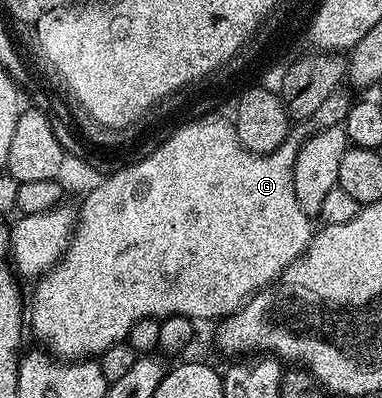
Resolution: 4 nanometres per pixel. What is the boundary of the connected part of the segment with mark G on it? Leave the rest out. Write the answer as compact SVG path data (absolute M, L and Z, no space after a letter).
M340 87L336 89L332 94L328 94L327 100L325 100L322 105L316 109L316 114L312 114L312 118L308 123L302 122L297 126L291 127L289 136L286 137L286 141L277 148L272 150L268 154L263 156L257 156L255 152L249 152L240 141L238 141L238 132L234 129L233 123L229 119L221 120L220 117L216 116L217 114L207 115L205 118L192 119L189 122L183 123L181 126L175 127L173 131L169 133L169 136L165 141L163 141L154 152L148 154L147 157L143 158L140 161L137 161L134 164L127 164L125 166L119 167L117 170L111 171L108 177L105 177L100 184L91 187L89 191L85 194L86 201L83 202L82 208L78 212L78 223L74 225L74 236L70 239L70 244L66 248L65 254L58 259L58 263L46 273L45 276L41 277L37 281L38 284L34 288L34 301L29 301L28 304L28 328L34 331L34 336L39 340L39 345L45 346L55 357L58 358L98 358L101 357L104 350L108 350L108 346L113 344L123 343L129 337L132 326L136 326L136 322L140 322L144 318L149 316L155 318L161 318L163 316L187 316L190 320L195 322L201 322L201 320L214 320L213 322L221 321L223 318L230 316L233 312L237 312L255 292L262 291L263 288L269 288L275 280L278 279L278 276L284 269L286 269L292 262L296 262L300 259L306 252L306 247L310 245L310 237L312 235L312 224L311 217L304 214L304 210L300 210L300 202L296 202L296 186L294 185L294 167L296 166L296 154L300 150L300 146L305 140L310 137L311 132L318 132L322 128L336 128L342 125L345 125L346 115L350 109L352 103L352 96L349 96L346 93L347 89L345 87Z

